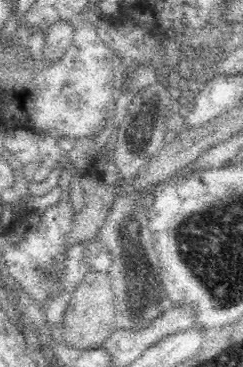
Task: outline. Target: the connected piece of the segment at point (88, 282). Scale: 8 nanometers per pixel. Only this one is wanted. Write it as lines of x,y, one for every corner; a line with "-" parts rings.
95,271
87,272
86,276
76,285
69,305
64,310
60,329
62,331
60,345
81,350
95,349
103,345
117,329
114,293
109,274

